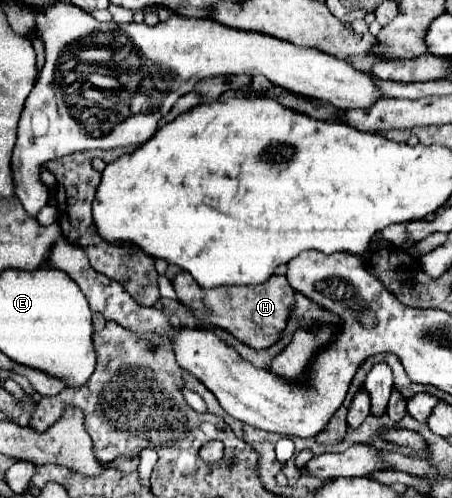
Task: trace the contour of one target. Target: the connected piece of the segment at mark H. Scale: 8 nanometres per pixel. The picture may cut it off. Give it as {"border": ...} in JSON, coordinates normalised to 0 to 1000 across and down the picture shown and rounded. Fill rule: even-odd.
{"border":[[[400,546],[383,562],[383,578],[392,586],[392,602],[418,618],[427,635],[502,663],[529,687],[564,703],[586,703],[622,679],[653,618],[653,586],[631,554],[604,554],[573,574],[480,574],[454,582],[427,562],[418,546]]]}

